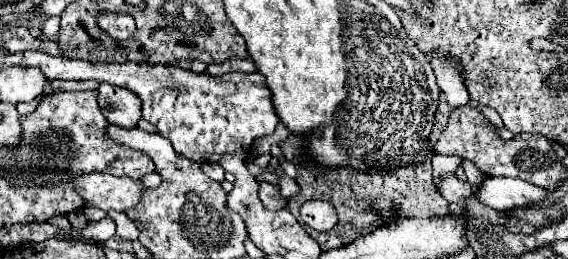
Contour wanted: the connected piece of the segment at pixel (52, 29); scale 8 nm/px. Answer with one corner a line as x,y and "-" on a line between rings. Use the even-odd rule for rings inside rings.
49,17
43,24
43,35
48,39
54,39
58,36
60,27
60,17

